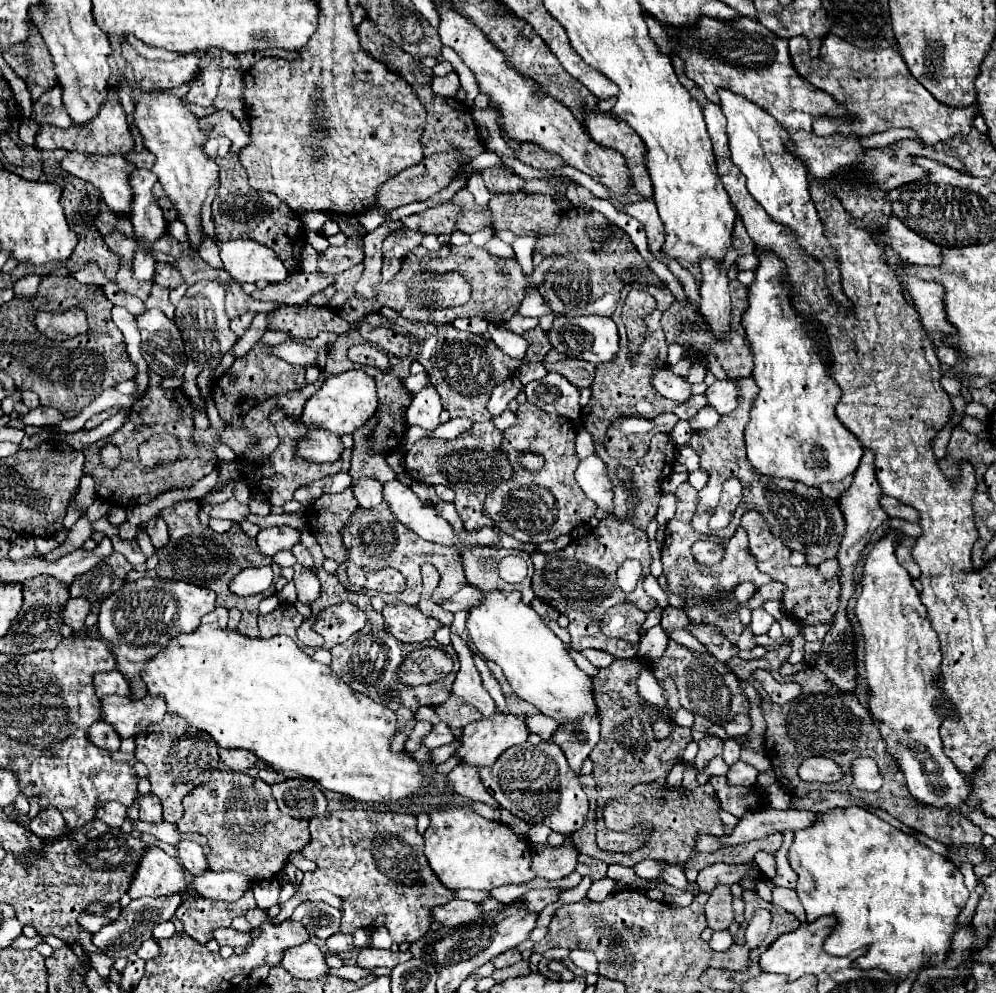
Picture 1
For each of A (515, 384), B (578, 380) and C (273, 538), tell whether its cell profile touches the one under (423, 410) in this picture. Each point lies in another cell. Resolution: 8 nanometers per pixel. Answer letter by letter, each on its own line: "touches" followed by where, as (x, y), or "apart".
A: apart
B: apart
C: apart

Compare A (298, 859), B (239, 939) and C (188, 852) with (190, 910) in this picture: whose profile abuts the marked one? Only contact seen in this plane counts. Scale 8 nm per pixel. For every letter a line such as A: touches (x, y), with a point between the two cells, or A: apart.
A: apart
B: touches (219, 927)
C: apart

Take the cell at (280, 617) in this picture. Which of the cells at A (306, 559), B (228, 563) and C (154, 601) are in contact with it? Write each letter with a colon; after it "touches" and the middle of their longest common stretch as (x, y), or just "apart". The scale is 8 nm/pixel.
A: apart
B: touches (258, 626)
C: apart

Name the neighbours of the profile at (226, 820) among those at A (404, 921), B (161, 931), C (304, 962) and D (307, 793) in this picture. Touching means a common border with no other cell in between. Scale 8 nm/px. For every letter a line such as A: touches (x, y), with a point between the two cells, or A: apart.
A: touches (309, 835)
B: apart
C: apart
D: touches (278, 806)

